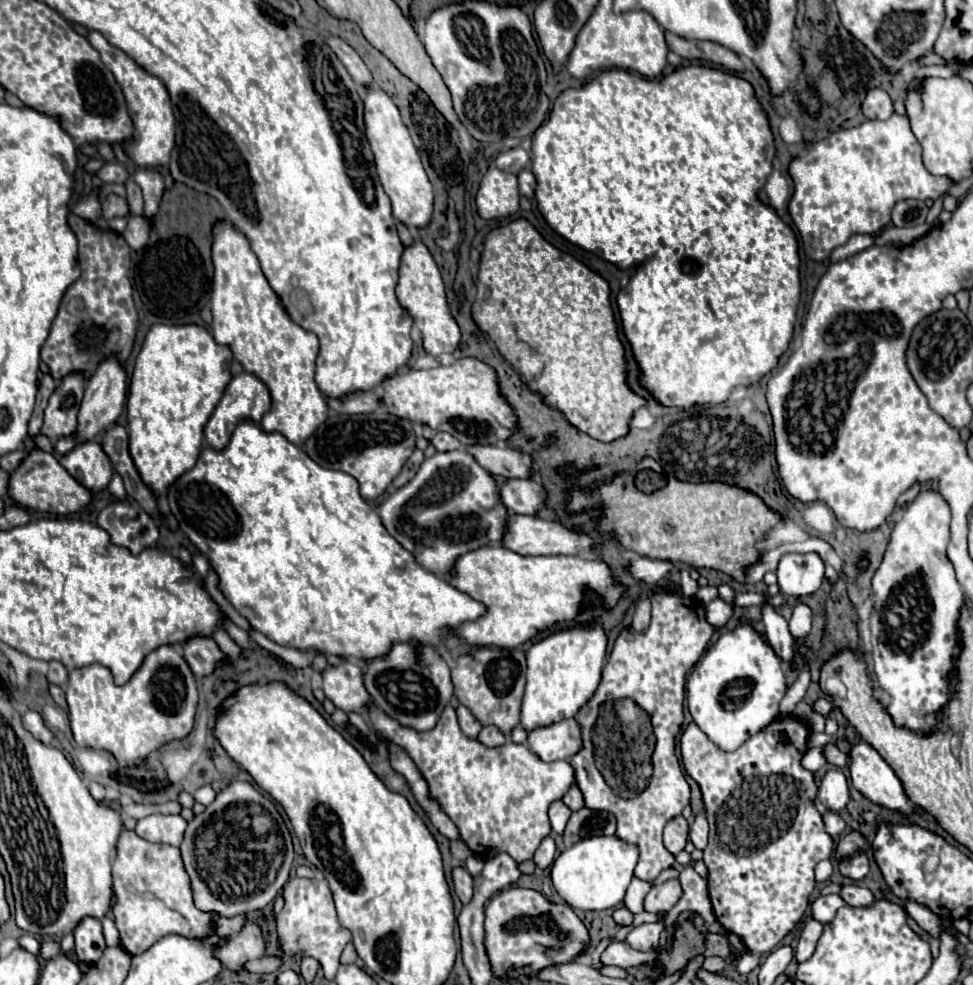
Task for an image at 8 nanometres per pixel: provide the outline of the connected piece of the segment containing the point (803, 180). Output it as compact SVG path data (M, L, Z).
M894 113L890 119L886 119L886 121L864 121L864 123L858 125L858 127L836 131L836 133L828 135L826 139L814 143L814 145L808 149L806 155L802 155L802 157L798 155L798 157L794 157L794 159L790 161L790 165L788 165L788 175L790 175L792 181L794 181L794 193L792 193L788 211L790 211L790 217L792 217L796 229L798 229L800 237L802 237L802 245L804 245L806 255L808 255L810 259L814 259L814 261L824 261L824 259L830 255L832 249L844 245L844 243L846 243L852 235L856 235L856 233L868 233L868 235L880 233L880 229L890 223L890 211L892 211L892 207L894 207L900 199L922 199L922 201L924 201L924 199L938 199L938 197L952 185L952 181L950 181L948 177L934 177L934 175L930 175L930 173L924 169L924 165L922 165L922 161L920 161L920 143L918 143L918 139L914 137L914 133L912 133L912 129L910 129L910 121L908 121L908 117L900 117L900 115L896 115L896 113Z

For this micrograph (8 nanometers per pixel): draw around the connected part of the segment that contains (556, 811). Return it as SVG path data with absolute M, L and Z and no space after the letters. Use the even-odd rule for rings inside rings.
M554 801L552 805L550 805L550 823L552 823L552 831L554 833L562 833L564 831L564 827L566 827L566 823L568 823L568 819L570 819L570 815L572 815L572 811L562 803L562 801Z

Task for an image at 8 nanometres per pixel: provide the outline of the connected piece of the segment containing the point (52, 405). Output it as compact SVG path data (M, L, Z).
M82 373L66 375L48 399L44 409L42 433L52 439L52 435L70 435L76 431L76 415L84 395L86 379Z

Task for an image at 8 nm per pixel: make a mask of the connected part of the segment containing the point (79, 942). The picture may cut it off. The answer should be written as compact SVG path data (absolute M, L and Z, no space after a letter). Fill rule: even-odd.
M92 917L82 919L76 925L74 937L76 937L76 955L84 963L96 963L96 959L100 959L100 955L106 949L102 937L102 923L98 919Z

